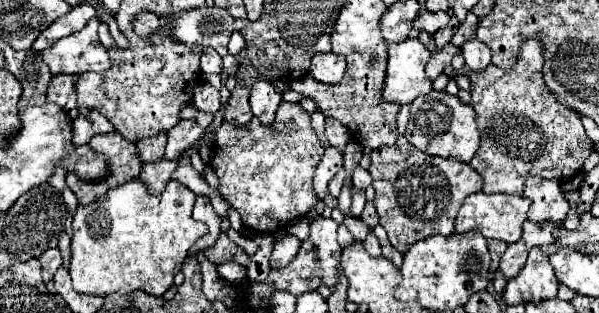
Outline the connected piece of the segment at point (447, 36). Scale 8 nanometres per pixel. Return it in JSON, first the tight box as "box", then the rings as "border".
{"box":[433,16,459,48],"border":[[[453,16],[453,18],[451,18],[451,24],[449,24],[447,28],[443,28],[443,30],[439,30],[439,32],[433,34],[433,38],[435,38],[435,42],[437,42],[439,48],[443,48],[445,44],[451,42],[451,36],[453,36],[453,32],[455,32],[457,26],[459,26],[459,20],[455,20],[455,16]]]}

